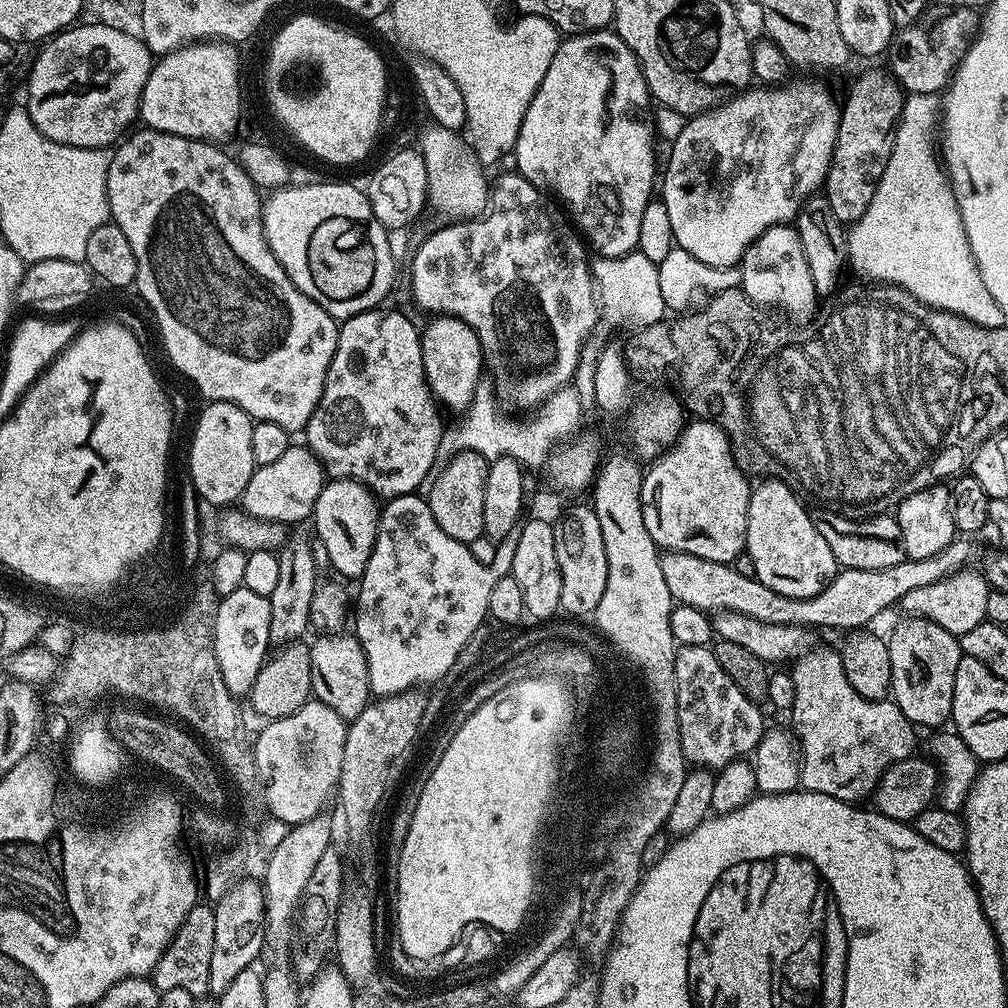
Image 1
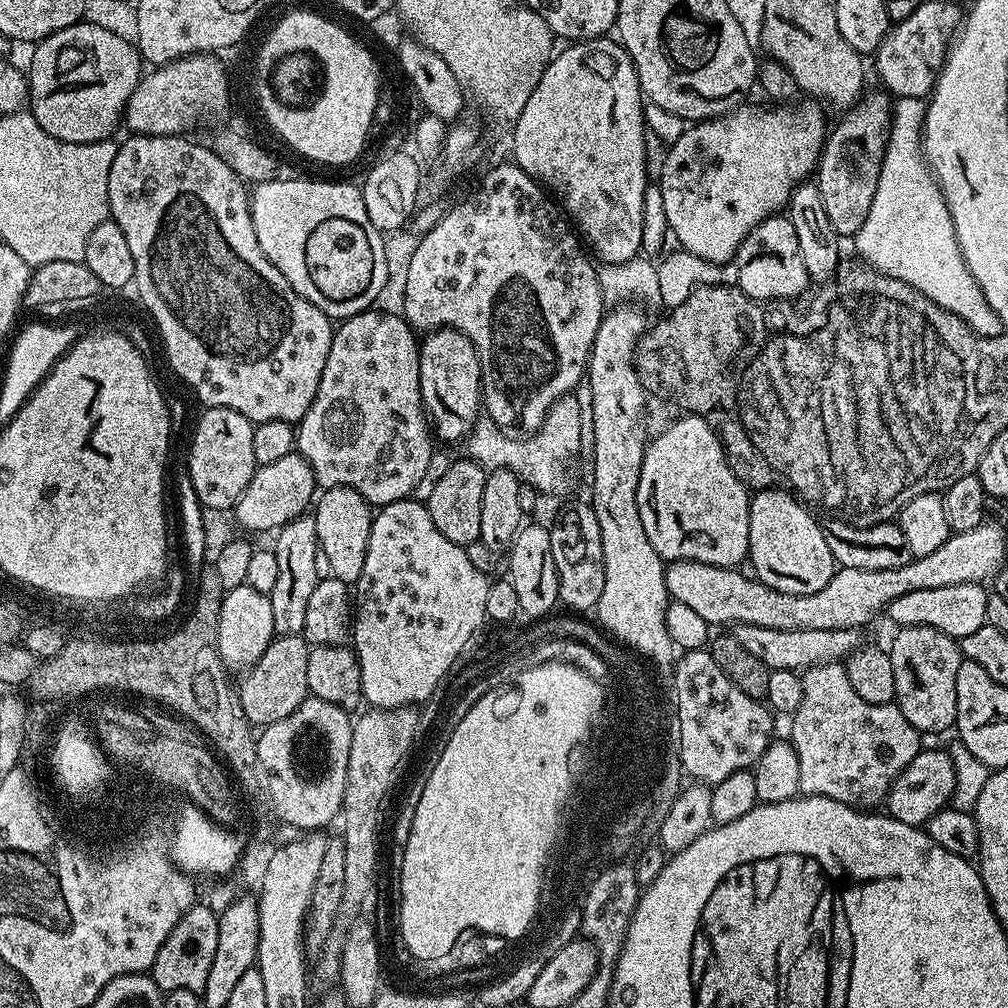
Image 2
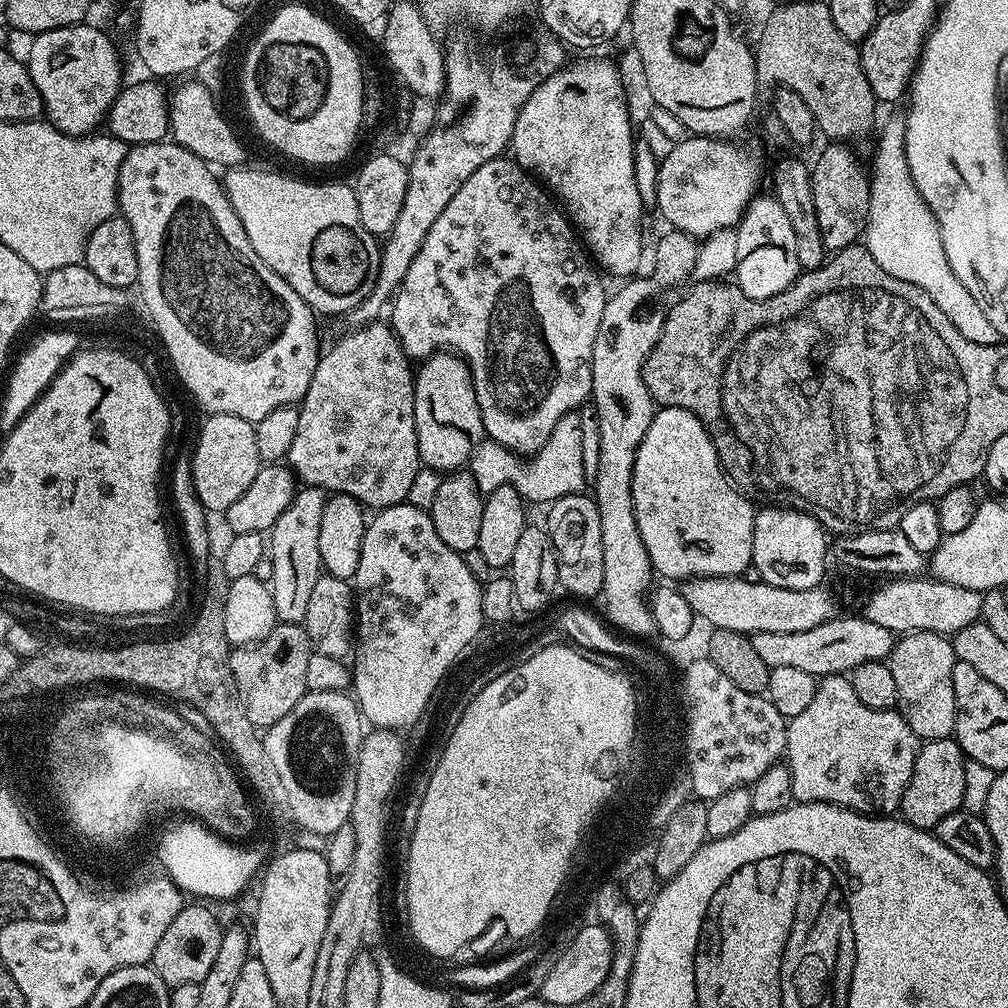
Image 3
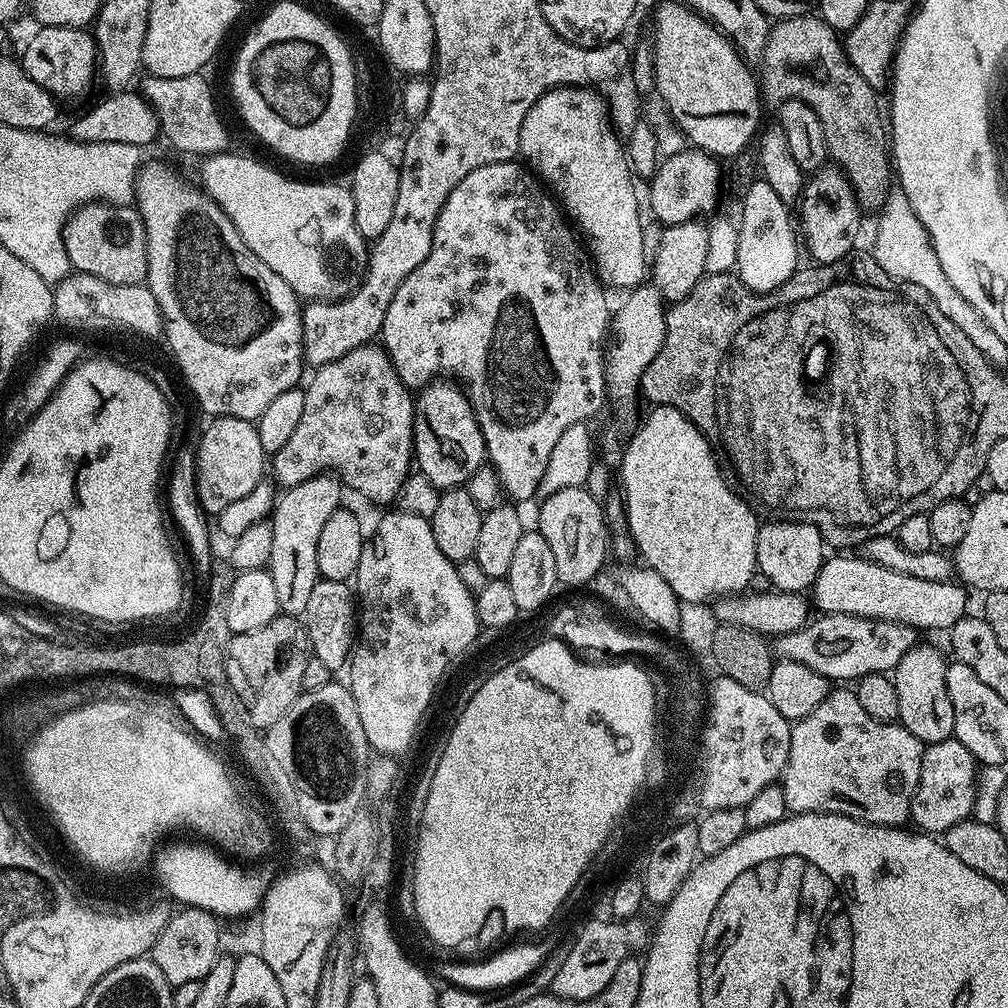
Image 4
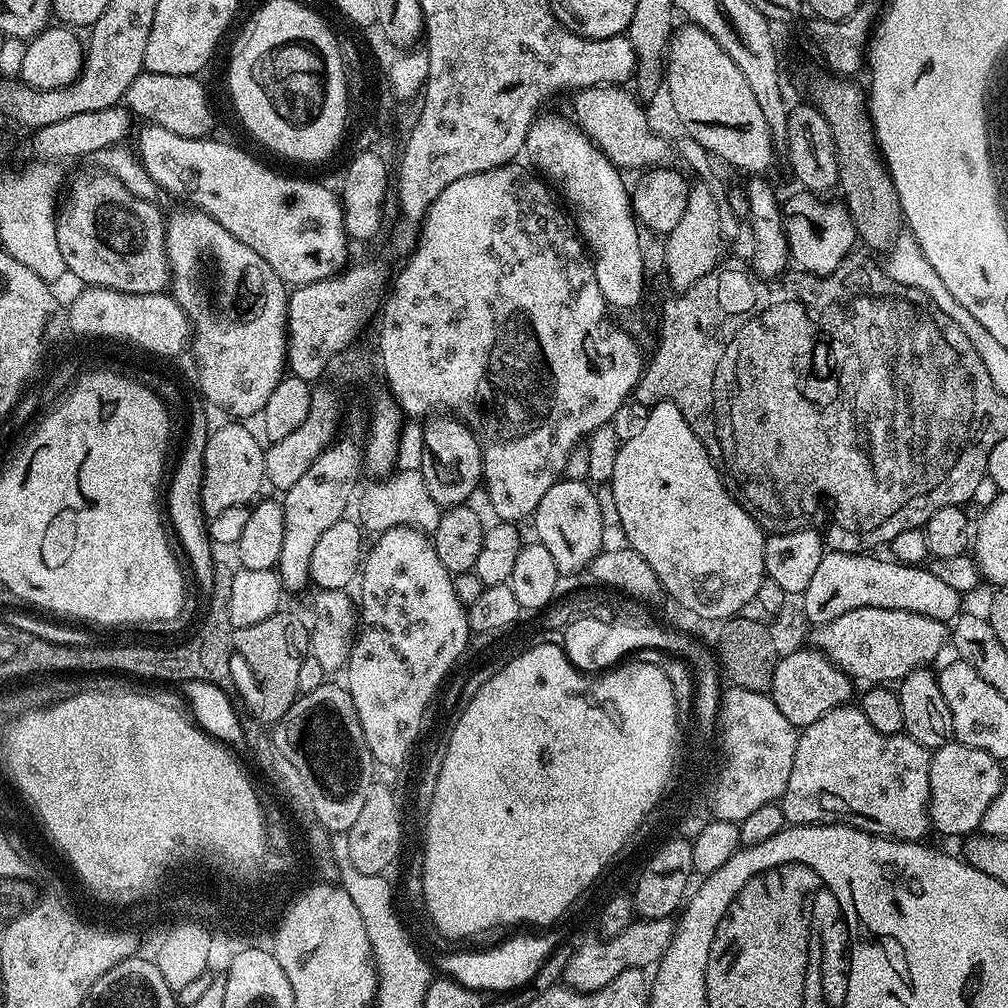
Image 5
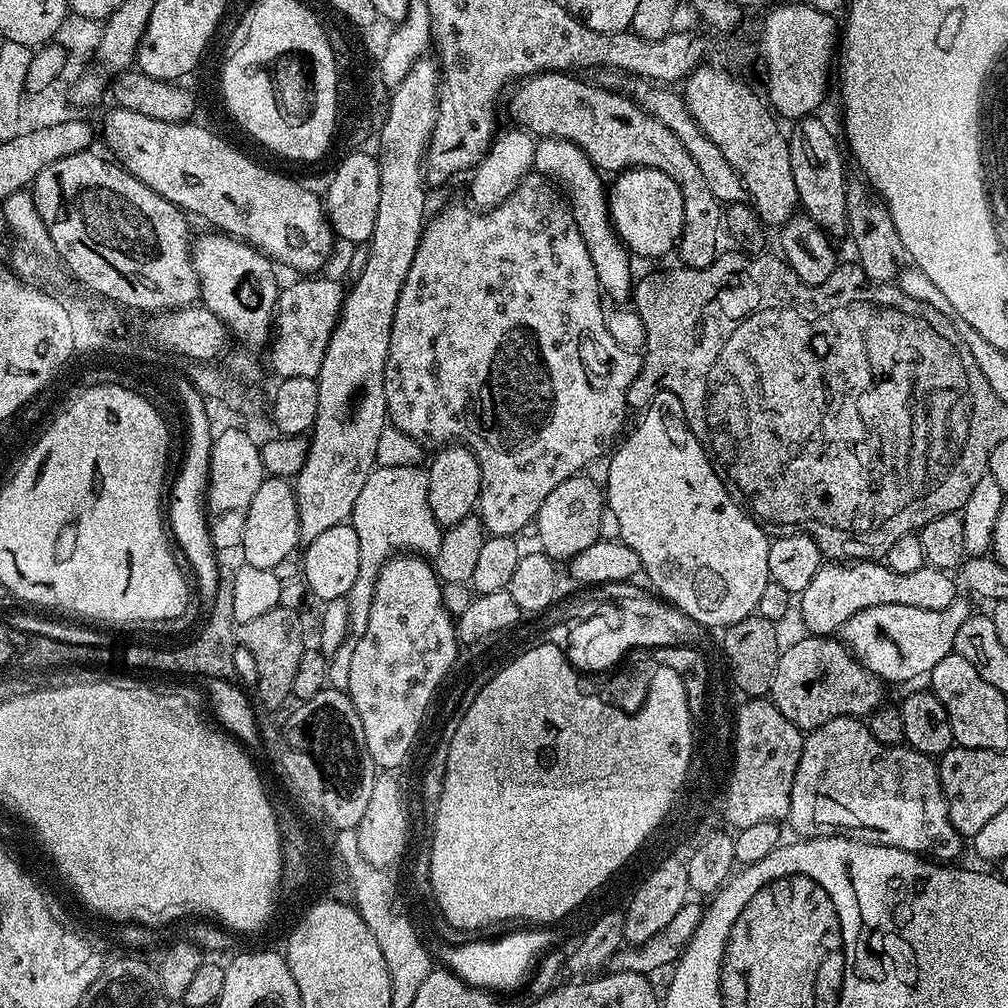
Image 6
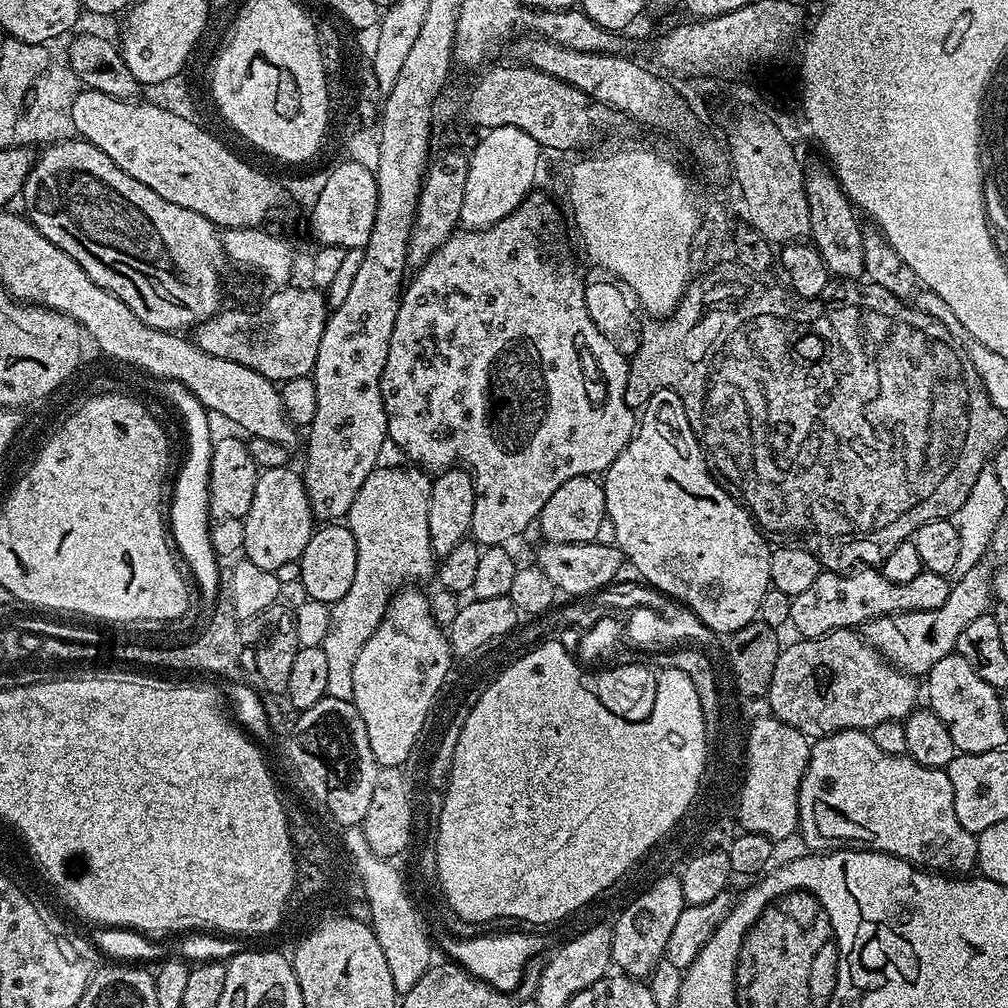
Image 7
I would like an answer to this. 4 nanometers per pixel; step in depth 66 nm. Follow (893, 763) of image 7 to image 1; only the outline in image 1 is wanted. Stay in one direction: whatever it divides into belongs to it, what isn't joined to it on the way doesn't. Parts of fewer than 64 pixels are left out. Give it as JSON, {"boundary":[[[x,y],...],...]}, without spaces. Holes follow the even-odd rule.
{"boundary":[[[820,648],[813,656],[801,655],[791,665],[790,675],[794,682],[794,702],[790,715],[796,725],[794,731],[800,742],[800,783],[803,791],[830,794],[830,798],[860,802],[863,796],[871,797],[876,791],[876,783],[894,762],[905,760],[917,751],[917,729],[902,714],[902,710],[891,699],[867,700],[850,686],[846,670],[842,666],[839,651]]]}

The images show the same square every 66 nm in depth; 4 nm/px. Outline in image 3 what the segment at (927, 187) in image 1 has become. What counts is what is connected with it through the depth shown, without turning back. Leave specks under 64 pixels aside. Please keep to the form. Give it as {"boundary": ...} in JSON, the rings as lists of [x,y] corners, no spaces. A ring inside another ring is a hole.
{"boundary":[[[896,116],[884,124],[880,137],[876,140],[876,157],[870,163],[870,210],[868,211],[868,226],[864,230],[863,239],[878,266],[886,270],[894,278],[902,282],[910,282],[918,286],[958,326],[958,330],[970,342],[979,344],[1001,343],[998,330],[986,318],[982,306],[962,286],[950,268],[946,258],[946,250],[942,246],[940,227],[928,204],[918,194],[918,186],[914,186],[914,178],[910,174],[910,166],[906,162],[906,126],[905,117]]]}

